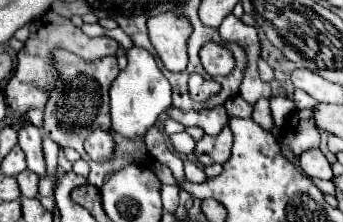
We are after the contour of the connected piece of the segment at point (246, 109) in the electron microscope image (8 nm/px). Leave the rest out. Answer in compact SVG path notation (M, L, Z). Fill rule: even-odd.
M241 97L228 99L224 106L229 117L243 117L245 119L245 117L251 117L251 111L253 111L253 107Z

